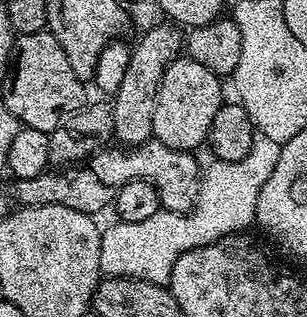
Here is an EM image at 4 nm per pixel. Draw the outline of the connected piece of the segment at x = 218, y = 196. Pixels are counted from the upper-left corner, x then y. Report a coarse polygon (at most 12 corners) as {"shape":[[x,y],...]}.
{"shape":[[281,144],[214,160],[188,212],[103,231],[103,277],[169,285],[180,254],[242,234]]}

